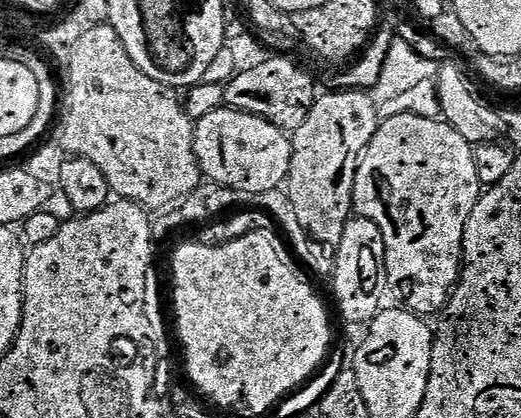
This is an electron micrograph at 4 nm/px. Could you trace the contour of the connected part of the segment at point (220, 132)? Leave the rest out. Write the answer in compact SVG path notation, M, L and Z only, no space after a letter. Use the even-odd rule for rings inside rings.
M221 107L210 111L204 118L195 123L194 154L203 175L211 182L236 190L239 195L264 194L287 181L291 168L293 141L283 129L256 115Z

